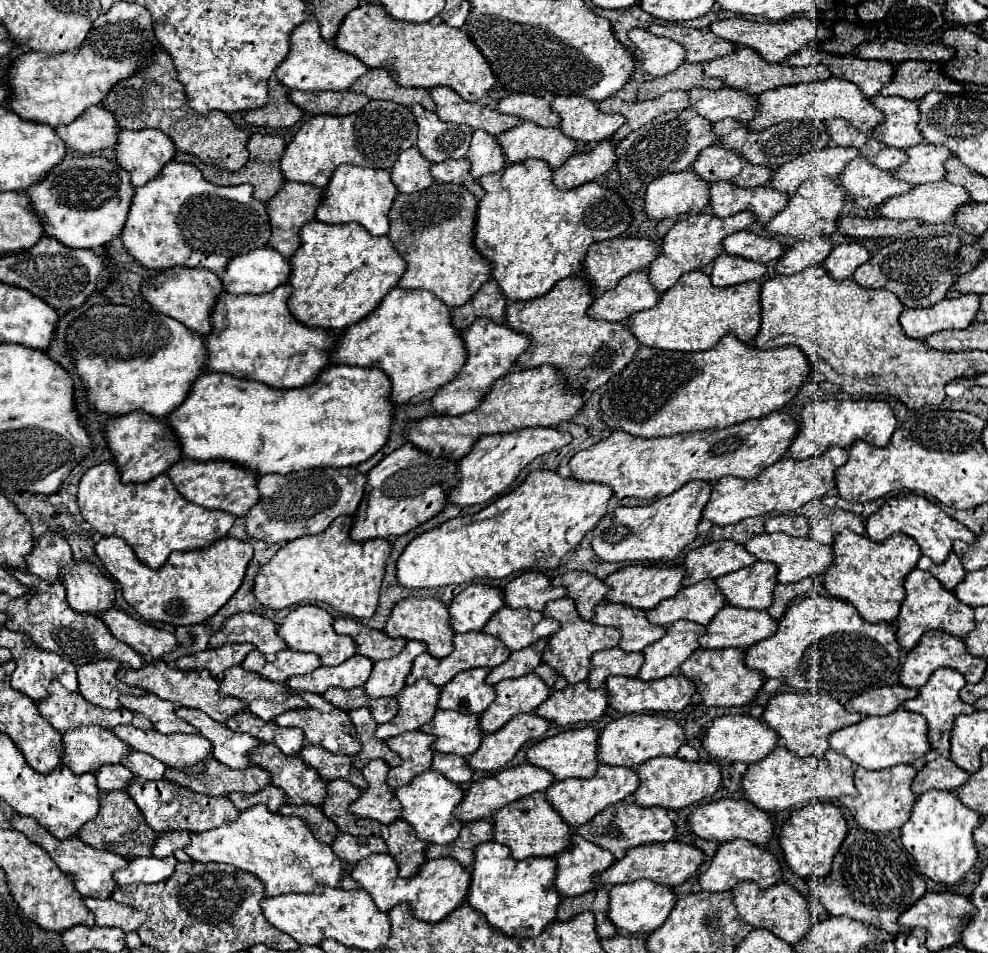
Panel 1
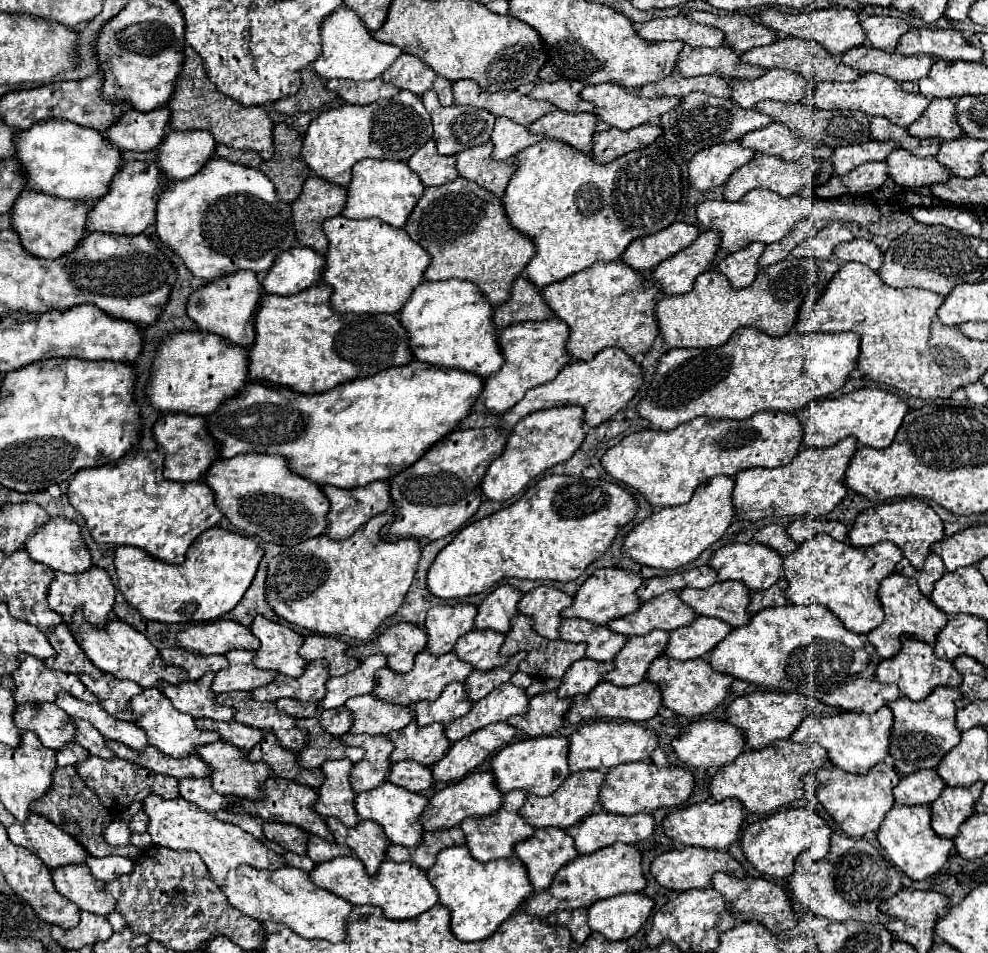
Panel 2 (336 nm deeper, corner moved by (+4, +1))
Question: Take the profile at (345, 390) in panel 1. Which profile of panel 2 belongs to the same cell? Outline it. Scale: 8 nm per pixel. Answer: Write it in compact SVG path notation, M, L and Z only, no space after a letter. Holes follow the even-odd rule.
M412 361L404 367L394 367L366 379L354 379L334 387L332 391L316 395L302 395L290 389L284 389L282 393L276 387L248 383L242 393L226 401L224 407L220 405L220 409L208 417L208 429L220 443L220 453L226 459L242 453L278 453L286 457L292 471L318 485L354 489L372 481L388 481L408 465L414 465L430 447L458 429L462 419L470 415L482 387L484 379L474 373L454 367L438 369L420 361Z

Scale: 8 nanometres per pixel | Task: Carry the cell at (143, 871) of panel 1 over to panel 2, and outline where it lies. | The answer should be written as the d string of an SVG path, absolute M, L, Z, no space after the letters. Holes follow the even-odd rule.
M90 857L86 859L86 865L90 867L92 875L100 881L112 881L118 879L120 875L128 875L132 871L132 861L128 857Z

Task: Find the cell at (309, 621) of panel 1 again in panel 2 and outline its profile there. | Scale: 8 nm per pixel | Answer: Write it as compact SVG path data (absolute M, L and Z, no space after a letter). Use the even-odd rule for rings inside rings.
M262 615L254 617L250 631L260 641L260 649L256 651L254 667L272 669L288 677L302 675L306 667L306 661L298 655L298 649L304 641L302 635L298 635L288 625L270 621Z

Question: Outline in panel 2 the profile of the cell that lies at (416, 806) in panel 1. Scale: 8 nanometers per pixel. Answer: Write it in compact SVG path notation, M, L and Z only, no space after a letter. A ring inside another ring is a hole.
M380 783L378 787L374 787L370 791L358 793L354 803L356 803L358 817L378 823L390 843L402 845L402 847L416 847L418 845L418 841L424 833L422 823L420 823L420 815L428 805L428 799L422 793L410 793L398 785L392 785L392 783L382 785Z

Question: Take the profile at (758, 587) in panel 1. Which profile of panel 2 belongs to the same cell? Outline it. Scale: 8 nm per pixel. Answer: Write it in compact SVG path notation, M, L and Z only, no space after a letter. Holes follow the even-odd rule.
M740 581L714 583L708 589L682 589L678 595L696 615L718 617L732 627L748 623L746 607L750 603L750 591Z

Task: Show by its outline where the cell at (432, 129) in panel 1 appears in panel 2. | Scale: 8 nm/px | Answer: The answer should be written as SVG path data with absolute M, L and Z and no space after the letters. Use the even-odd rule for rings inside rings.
M426 91L422 95L424 107L430 111L432 115L432 123L434 123L434 141L438 145L438 153L440 155L456 155L464 149L470 149L474 145L482 145L486 141L490 141L490 133L494 129L494 121L496 117L486 111L486 109L478 109L472 105L452 105L452 107L444 107L438 101L438 95L434 95L434 91Z

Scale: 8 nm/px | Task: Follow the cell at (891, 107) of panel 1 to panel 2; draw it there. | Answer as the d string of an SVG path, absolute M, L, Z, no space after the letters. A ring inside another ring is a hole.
M932 99L922 119L912 123L908 131L920 139L940 137L942 141L952 141L964 135L956 121L956 103L952 99Z

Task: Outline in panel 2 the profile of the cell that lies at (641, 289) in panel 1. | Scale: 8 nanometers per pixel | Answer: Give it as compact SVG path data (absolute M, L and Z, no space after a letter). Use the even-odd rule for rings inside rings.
M704 231L700 237L680 253L666 259L658 265L648 281L660 283L660 289L666 295L688 293L694 287L694 281L700 273L708 271L718 253L720 235L716 231Z

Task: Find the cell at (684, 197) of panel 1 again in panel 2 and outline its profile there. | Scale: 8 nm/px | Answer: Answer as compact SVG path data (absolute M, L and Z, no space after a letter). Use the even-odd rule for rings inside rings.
M740 141L718 143L698 151L690 161L690 183L700 191L712 191L724 185L728 177L754 159L756 151L740 145Z

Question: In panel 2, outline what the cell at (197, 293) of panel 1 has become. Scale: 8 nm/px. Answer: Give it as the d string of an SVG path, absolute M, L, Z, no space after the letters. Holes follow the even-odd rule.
M238 271L236 275L226 275L224 279L208 283L208 289L200 289L200 299L188 301L188 315L196 321L200 331L216 333L248 349L254 345L254 319L262 293L262 283L254 271Z

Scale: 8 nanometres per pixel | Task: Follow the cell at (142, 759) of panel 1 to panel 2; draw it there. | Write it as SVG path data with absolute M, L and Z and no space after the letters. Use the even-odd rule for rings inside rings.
M72 719L74 727L76 727L76 741L90 753L90 755L98 755L102 759L114 759L114 753L106 747L104 743L104 737L88 723L88 721L82 721L82 719Z

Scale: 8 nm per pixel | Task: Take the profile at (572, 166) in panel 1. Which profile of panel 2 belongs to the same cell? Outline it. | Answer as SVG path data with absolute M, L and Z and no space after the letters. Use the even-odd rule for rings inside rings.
M652 123L634 127L628 131L612 127L608 131L600 131L594 135L592 155L598 163L610 163L628 151L634 151L634 149L654 143L660 135L662 135L662 129Z

